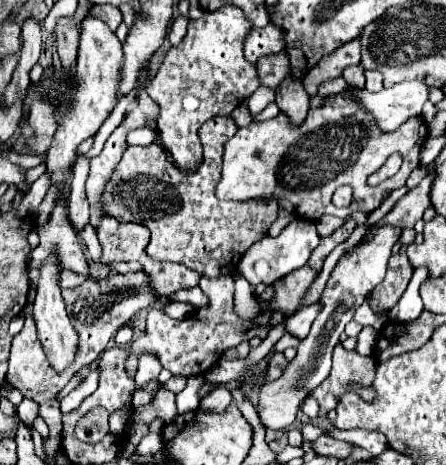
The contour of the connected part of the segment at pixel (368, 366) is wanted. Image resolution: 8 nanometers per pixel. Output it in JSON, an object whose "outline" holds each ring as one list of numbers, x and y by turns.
{"outline":[[336,345,332,357,332,371,324,383,320,383,310,397,320,403,320,417,326,417,328,411,336,409,344,393,354,393,354,385,370,387,376,375,376,361,372,357,358,355,356,351,346,351,342,345]]}

